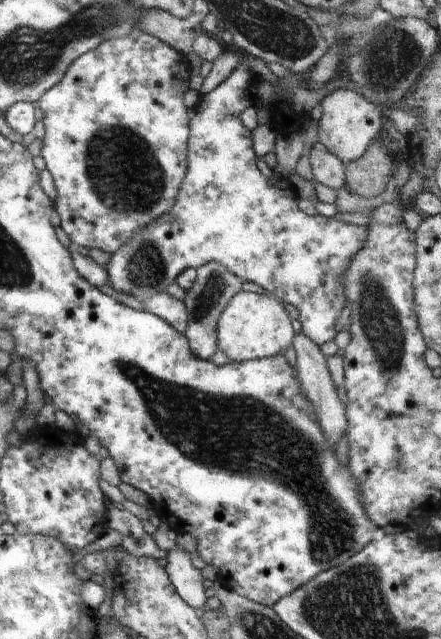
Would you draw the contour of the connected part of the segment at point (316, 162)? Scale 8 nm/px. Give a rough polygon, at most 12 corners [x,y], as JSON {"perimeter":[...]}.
{"perimeter":[[319,141],[308,153],[313,181],[338,191],[345,165]]}

